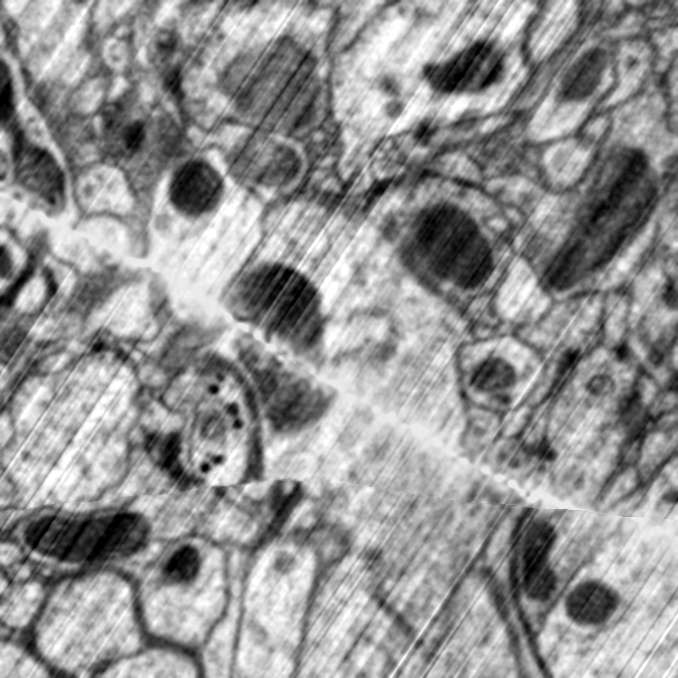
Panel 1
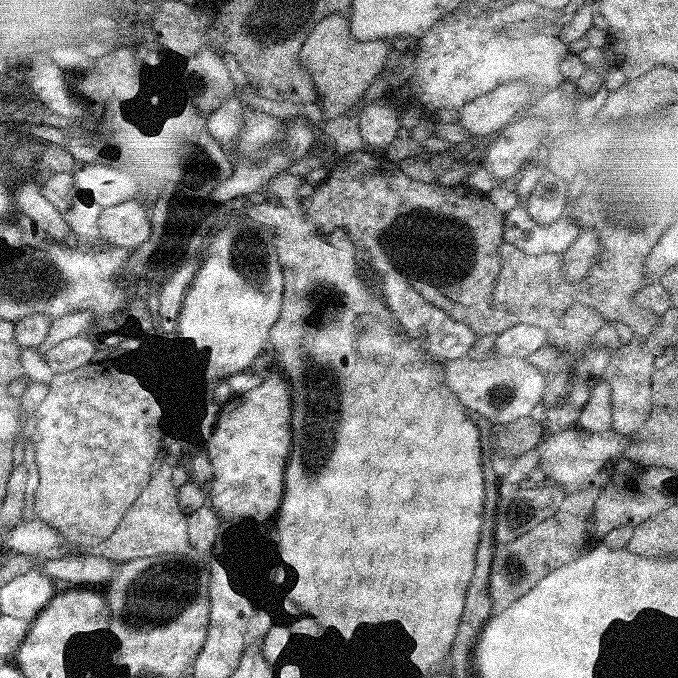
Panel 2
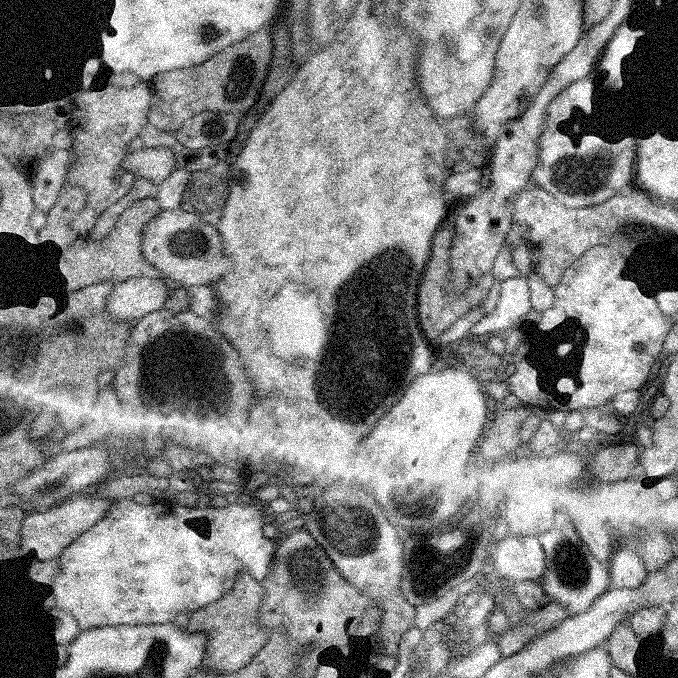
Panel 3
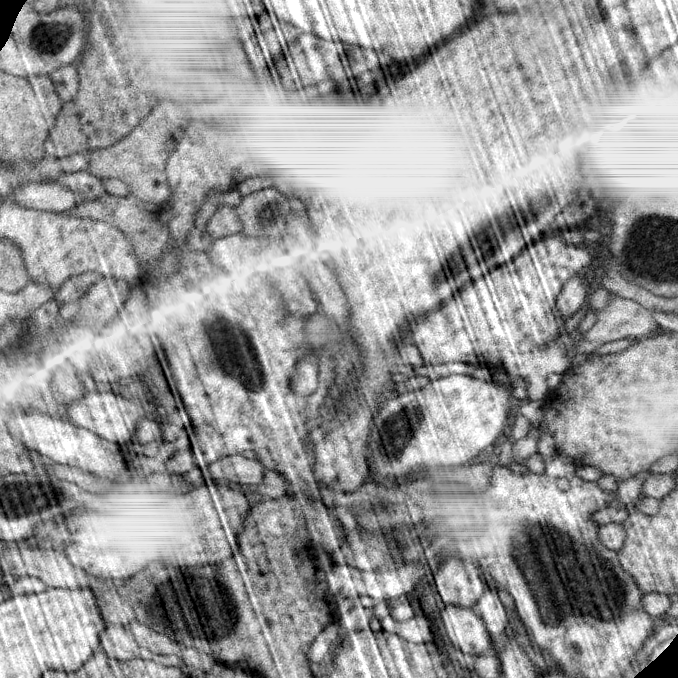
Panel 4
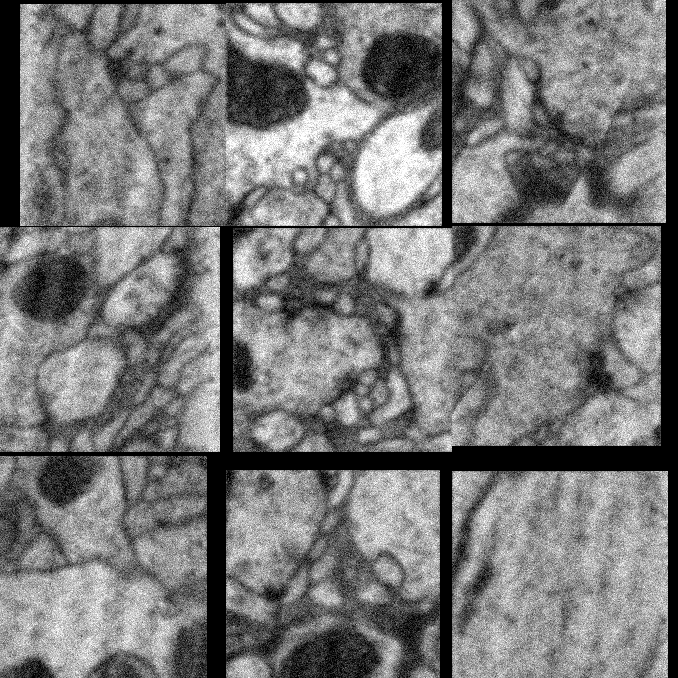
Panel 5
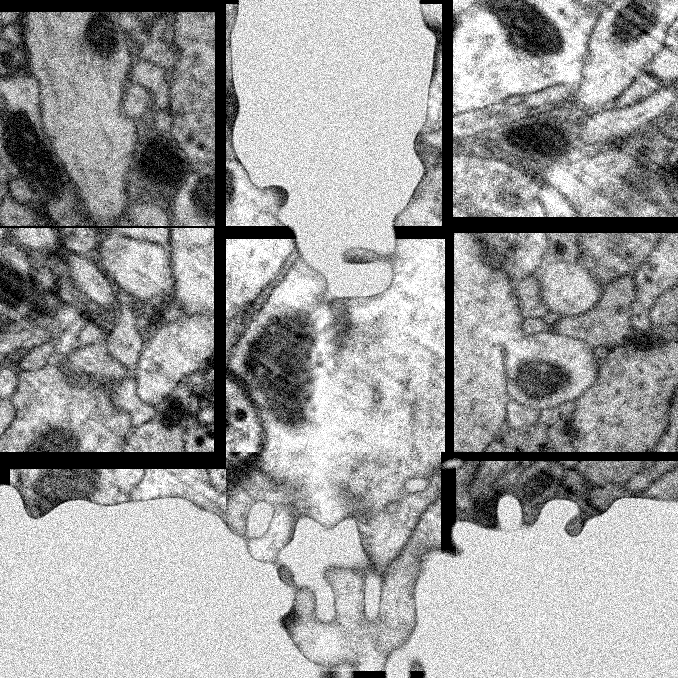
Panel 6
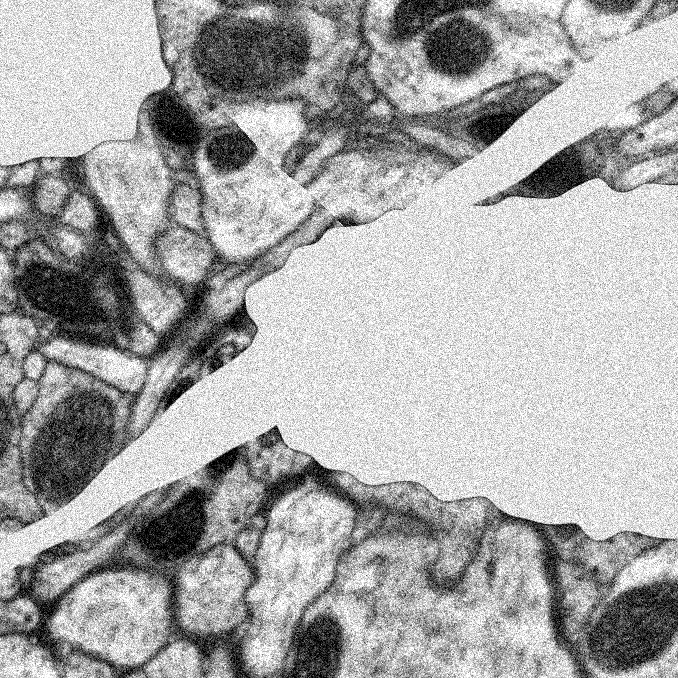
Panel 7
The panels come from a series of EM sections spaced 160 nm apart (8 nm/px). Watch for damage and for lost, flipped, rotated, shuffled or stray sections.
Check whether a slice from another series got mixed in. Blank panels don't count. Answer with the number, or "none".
none

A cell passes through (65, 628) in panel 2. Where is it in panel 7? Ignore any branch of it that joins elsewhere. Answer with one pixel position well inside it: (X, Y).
(122, 616)

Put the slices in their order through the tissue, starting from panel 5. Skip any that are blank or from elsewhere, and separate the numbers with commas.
5, 4, 2, 3, 1, 6, 7

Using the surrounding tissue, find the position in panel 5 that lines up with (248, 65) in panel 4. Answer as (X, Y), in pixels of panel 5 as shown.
(110, 486)

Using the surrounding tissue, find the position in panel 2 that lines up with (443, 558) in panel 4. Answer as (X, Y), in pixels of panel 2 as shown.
(144, 225)

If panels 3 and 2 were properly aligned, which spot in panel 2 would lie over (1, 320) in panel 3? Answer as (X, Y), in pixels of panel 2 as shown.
(639, 249)

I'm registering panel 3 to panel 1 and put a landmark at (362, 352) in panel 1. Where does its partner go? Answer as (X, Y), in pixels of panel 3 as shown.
(286, 305)

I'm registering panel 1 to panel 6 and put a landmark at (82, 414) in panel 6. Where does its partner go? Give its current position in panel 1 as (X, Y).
(87, 405)

